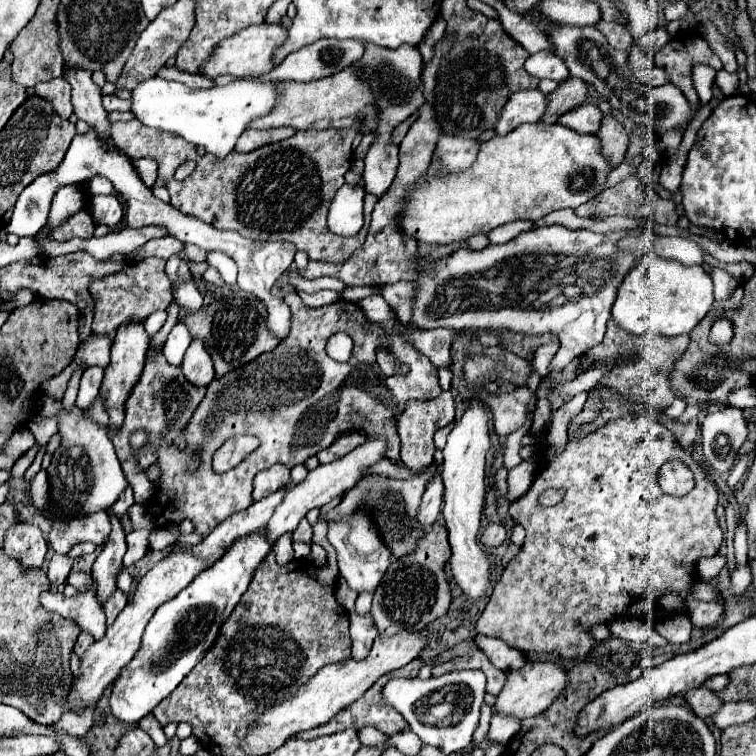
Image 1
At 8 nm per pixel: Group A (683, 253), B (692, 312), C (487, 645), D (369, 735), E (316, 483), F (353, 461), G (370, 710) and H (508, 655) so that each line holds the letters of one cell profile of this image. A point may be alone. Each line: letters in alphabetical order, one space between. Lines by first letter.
A
B
C H
D
E F
G

